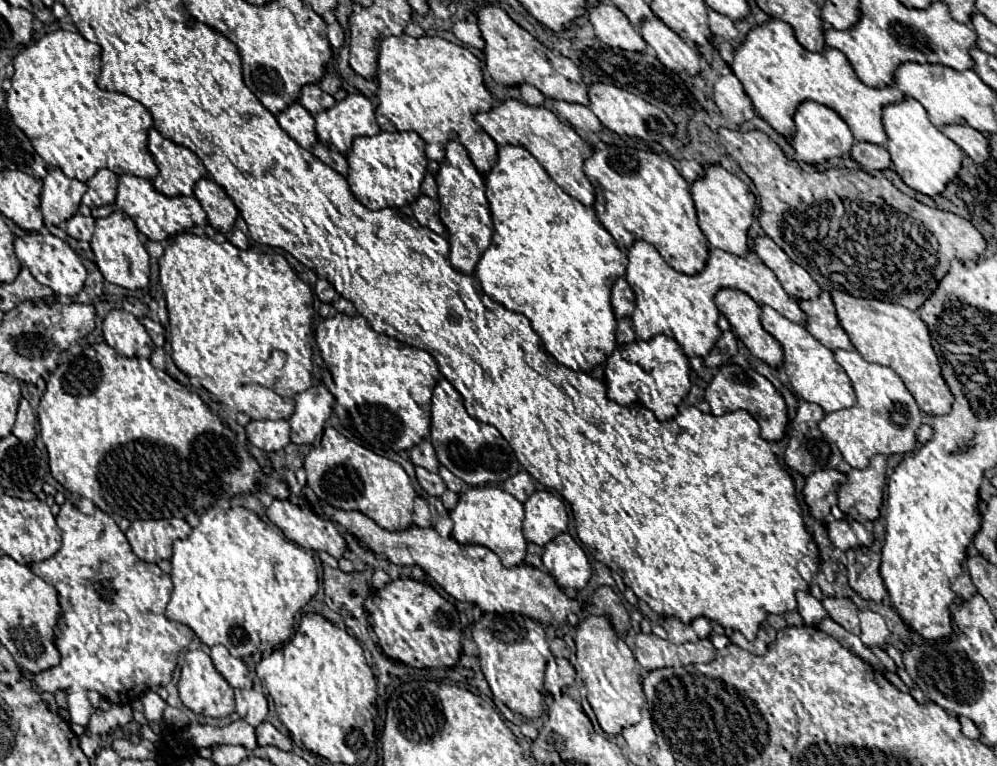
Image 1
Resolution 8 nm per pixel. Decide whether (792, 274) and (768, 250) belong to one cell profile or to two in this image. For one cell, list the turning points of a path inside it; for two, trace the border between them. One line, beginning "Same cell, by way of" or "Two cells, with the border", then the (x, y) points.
Same cell, by way of (779, 263)

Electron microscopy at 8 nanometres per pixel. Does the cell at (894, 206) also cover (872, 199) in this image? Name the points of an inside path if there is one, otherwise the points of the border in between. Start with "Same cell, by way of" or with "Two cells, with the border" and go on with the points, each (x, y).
Same cell, by way of (879, 189)

